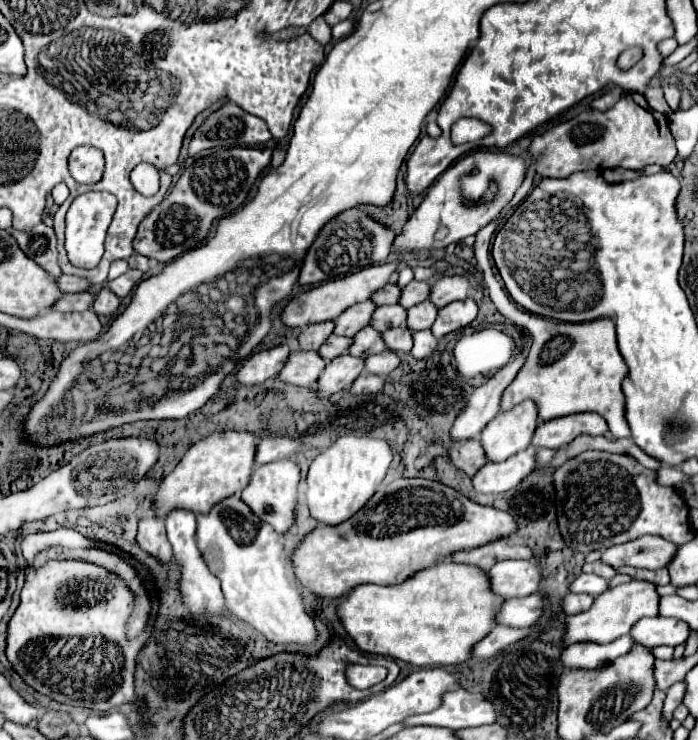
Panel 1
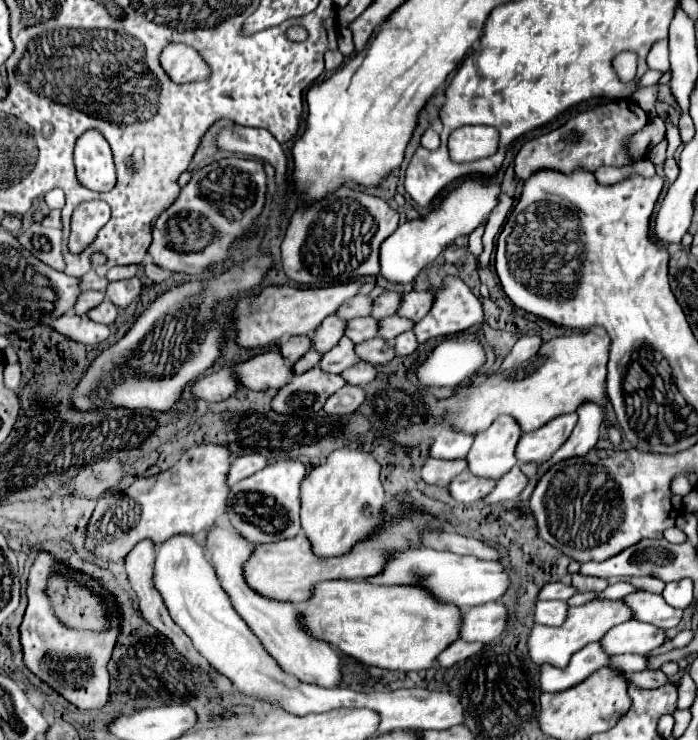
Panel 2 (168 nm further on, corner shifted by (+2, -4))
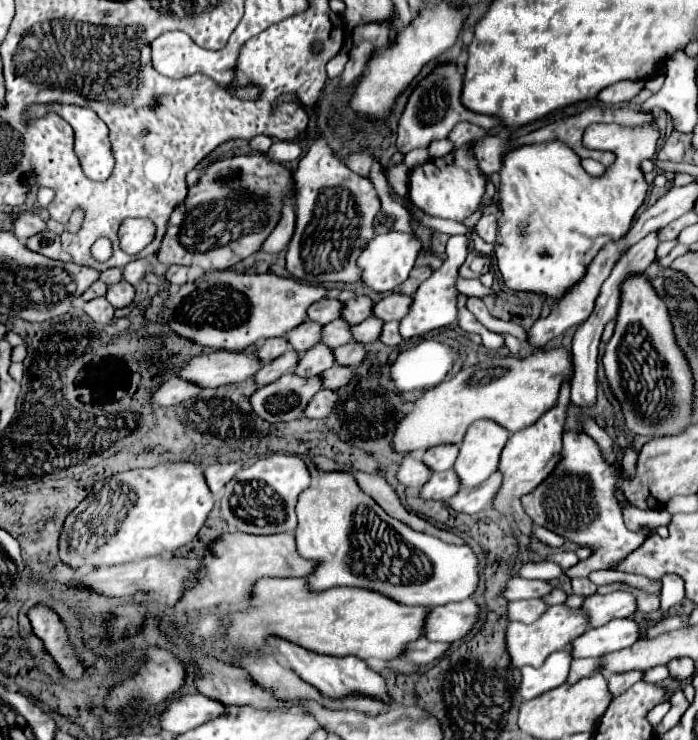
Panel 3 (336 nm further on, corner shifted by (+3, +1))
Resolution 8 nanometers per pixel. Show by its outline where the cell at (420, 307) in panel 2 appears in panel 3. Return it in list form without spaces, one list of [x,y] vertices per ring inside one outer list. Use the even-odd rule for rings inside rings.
[[[392,292],[390,296],[386,296],[374,304],[374,316],[382,318],[384,322],[402,320],[410,312],[410,306],[412,306],[412,296]]]

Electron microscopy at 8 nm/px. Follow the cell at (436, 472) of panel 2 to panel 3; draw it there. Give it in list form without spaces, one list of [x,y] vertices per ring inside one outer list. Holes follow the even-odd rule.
[[[406,456],[404,462],[398,468],[396,478],[404,484],[406,492],[418,492],[418,488],[422,488],[430,476],[434,472],[430,472],[430,468],[426,468],[426,464],[422,464],[422,460],[418,460],[416,456]]]

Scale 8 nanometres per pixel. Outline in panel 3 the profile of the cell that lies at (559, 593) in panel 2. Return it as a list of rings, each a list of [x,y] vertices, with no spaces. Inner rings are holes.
[[[514,576],[506,586],[506,598],[512,600],[530,600],[530,598],[542,598],[552,592],[552,584],[544,580],[526,580],[520,576]]]

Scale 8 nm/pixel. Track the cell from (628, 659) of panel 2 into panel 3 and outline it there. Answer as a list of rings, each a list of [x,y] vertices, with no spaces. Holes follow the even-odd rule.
[[[576,658],[572,668],[570,668],[570,676],[566,682],[572,684],[572,682],[576,682],[576,680],[580,680],[592,672],[602,672],[602,670],[604,670],[602,658]]]

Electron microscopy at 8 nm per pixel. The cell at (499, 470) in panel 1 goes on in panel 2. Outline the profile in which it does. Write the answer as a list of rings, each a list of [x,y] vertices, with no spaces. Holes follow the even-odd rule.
[[[463,471],[461,475],[451,479],[449,495],[457,503],[473,503],[473,501],[483,499],[493,487],[495,487],[495,481],[487,481],[477,475],[471,475],[469,471]]]

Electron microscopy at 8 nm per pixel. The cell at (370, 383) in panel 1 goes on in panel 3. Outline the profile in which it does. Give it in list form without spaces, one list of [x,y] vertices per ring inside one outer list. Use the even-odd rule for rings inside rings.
[[[322,388],[314,396],[314,400],[310,400],[310,404],[306,406],[304,416],[308,416],[308,418],[326,418],[334,410],[334,404],[338,404],[338,392]]]

